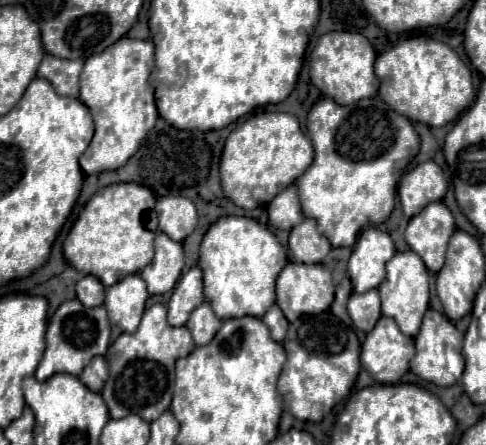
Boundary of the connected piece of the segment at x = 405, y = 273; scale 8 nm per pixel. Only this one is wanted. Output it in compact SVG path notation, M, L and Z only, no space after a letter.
M408 250L408 252L396 252L394 258L386 264L386 270L388 270L386 280L378 286L382 298L382 314L394 318L400 330L404 330L404 334L414 338L420 330L422 316L428 310L428 298L430 298L428 268L424 266L422 258L416 252Z

